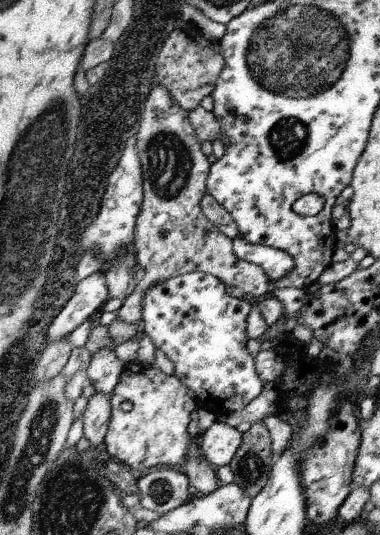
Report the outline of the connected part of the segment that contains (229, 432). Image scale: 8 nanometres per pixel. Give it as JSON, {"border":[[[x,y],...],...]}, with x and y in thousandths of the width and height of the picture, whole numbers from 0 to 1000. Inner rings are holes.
{"border":[[[571,785],[524,815],[524,843],[534,856],[568,873],[603,869],[626,834],[637,809],[584,785]]]}

